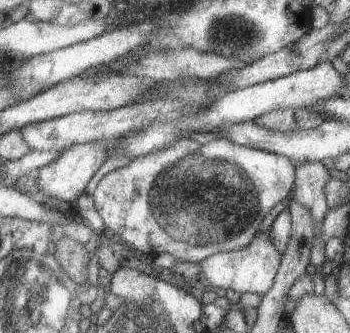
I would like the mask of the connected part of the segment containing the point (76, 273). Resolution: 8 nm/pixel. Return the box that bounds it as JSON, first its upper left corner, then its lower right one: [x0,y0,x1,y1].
[53,237,91,285]

